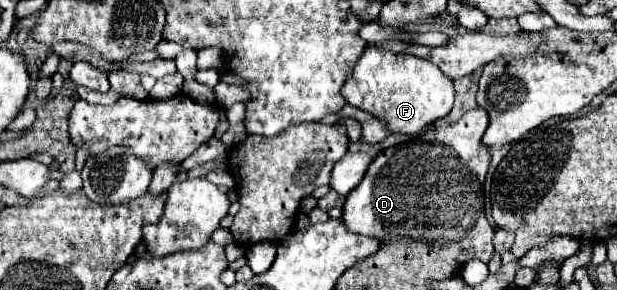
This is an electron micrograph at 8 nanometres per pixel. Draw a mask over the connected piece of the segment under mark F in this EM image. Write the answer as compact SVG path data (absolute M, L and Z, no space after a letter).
M367 46L347 76L341 96L347 104L377 116L391 134L419 134L427 124L445 118L453 106L453 82L431 62Z

